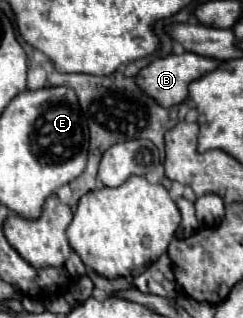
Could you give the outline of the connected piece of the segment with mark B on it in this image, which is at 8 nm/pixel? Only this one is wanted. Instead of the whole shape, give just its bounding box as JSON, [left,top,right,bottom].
[137,52,219,108]

